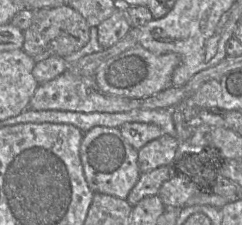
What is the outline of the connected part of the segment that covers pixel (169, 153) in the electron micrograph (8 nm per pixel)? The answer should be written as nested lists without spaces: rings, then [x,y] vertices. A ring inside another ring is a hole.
[[[163,134],[138,150],[140,173],[150,172],[161,166],[172,166],[176,159],[178,140]]]

